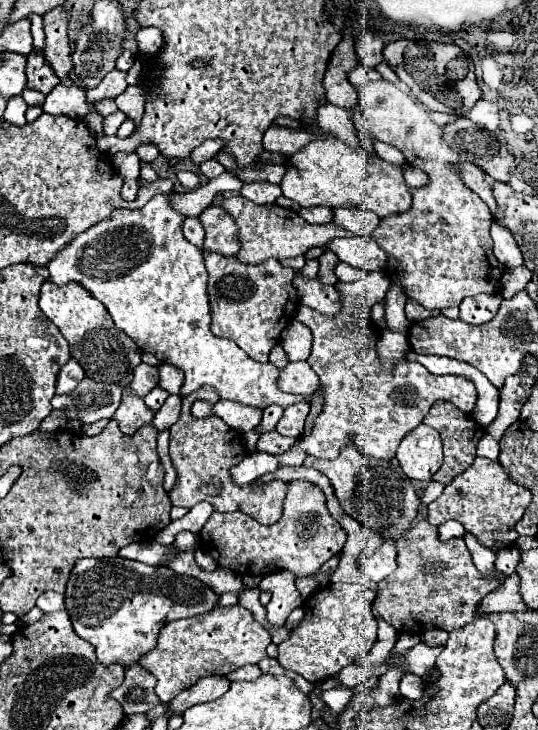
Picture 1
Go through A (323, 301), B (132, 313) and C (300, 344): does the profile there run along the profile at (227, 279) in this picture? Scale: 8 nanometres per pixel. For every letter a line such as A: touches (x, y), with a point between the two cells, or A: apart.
A: touches (296, 289)
B: touches (210, 318)
C: touches (283, 330)

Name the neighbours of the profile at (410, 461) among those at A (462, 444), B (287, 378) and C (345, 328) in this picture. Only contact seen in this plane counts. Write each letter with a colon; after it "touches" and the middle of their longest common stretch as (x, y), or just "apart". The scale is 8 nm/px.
A: touches (442, 445)
B: apart
C: touches (405, 436)

